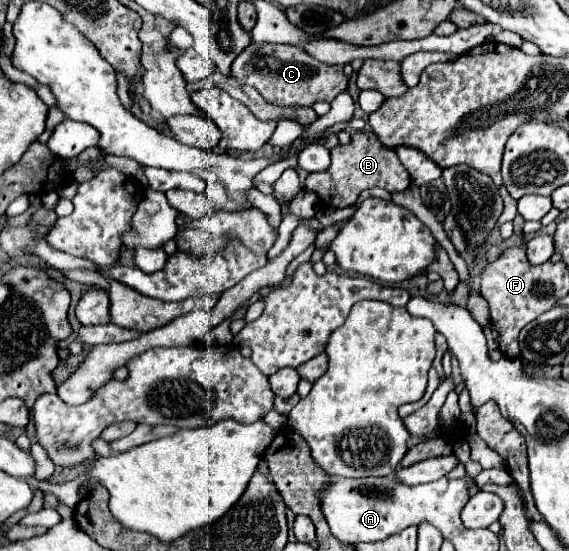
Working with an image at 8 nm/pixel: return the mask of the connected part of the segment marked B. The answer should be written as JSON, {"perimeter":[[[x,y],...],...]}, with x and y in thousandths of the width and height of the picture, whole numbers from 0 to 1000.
{"perimeter":[[[622,240],[615,261],[608,261],[608,265],[594,261],[591,269],[580,272],[580,283],[583,283],[583,294],[580,294],[576,309],[541,316],[538,345],[555,348],[562,367],[569,367],[569,356],[573,356],[576,374],[583,374],[583,377],[619,374],[629,363],[633,348],[643,341],[654,341],[654,338],[671,338],[685,352],[707,348],[721,338],[721,319],[717,319],[714,305],[707,301],[707,294],[699,290],[696,276],[671,265],[668,254],[657,247],[657,240]]]}

